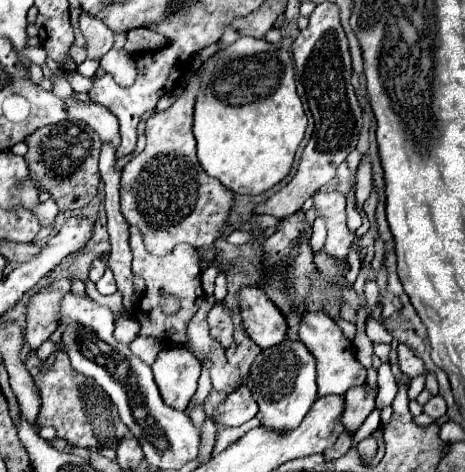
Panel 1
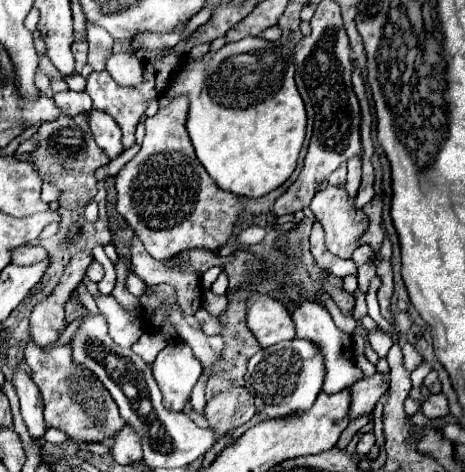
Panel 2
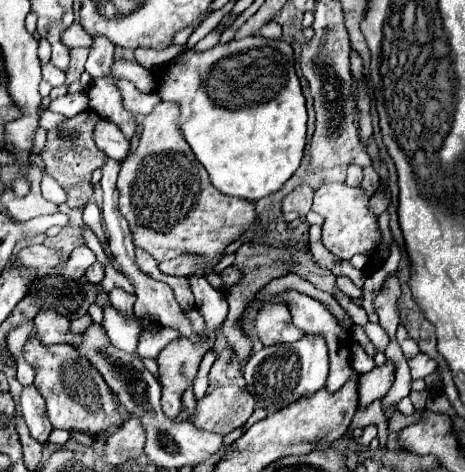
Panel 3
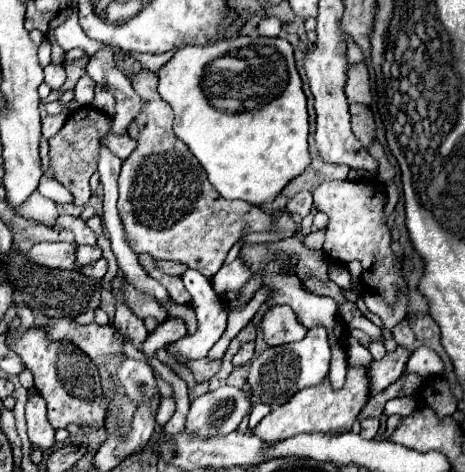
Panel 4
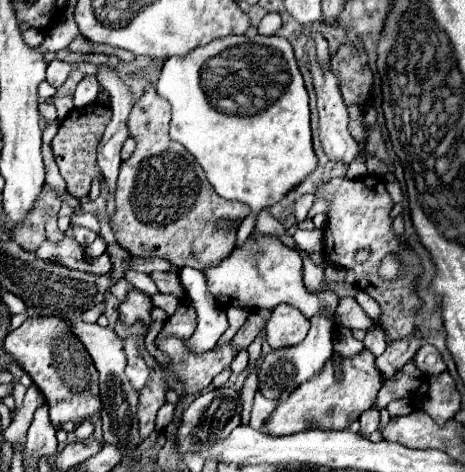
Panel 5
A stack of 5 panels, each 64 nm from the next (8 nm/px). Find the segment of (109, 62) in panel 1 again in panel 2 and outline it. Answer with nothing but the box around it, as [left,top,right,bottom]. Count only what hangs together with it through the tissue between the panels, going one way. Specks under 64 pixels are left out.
[106,52,142,84]

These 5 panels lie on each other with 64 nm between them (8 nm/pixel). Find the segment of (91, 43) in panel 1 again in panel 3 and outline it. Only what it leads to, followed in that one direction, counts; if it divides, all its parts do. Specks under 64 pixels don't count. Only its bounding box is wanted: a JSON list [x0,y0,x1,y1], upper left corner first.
[86,36,114,78]

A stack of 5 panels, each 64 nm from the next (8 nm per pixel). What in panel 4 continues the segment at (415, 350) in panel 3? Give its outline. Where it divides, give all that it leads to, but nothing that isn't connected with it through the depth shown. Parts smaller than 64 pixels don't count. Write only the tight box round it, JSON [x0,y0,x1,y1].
[392,320,418,352]

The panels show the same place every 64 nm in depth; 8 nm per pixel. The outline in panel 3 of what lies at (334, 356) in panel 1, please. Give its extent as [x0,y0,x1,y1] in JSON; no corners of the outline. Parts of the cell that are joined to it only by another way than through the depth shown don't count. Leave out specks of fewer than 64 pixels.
[282,290,358,392]

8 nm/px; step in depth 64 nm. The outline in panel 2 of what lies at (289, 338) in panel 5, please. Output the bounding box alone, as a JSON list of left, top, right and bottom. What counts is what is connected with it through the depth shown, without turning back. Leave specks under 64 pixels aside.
[246,292,296,348]

